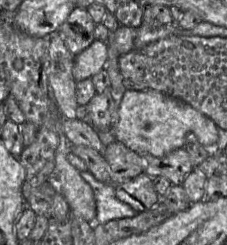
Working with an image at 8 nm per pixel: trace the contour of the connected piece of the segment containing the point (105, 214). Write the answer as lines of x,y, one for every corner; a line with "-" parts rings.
89,171
80,172
89,183
96,200
96,216
89,224
94,229
97,225
111,220
132,218
137,213
130,205
121,202
115,194
115,184
105,184
96,180

